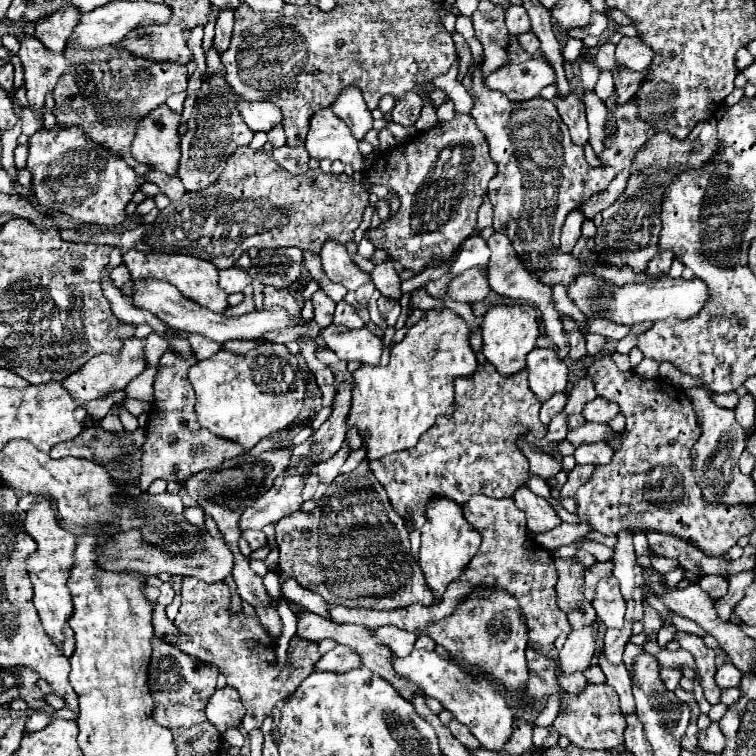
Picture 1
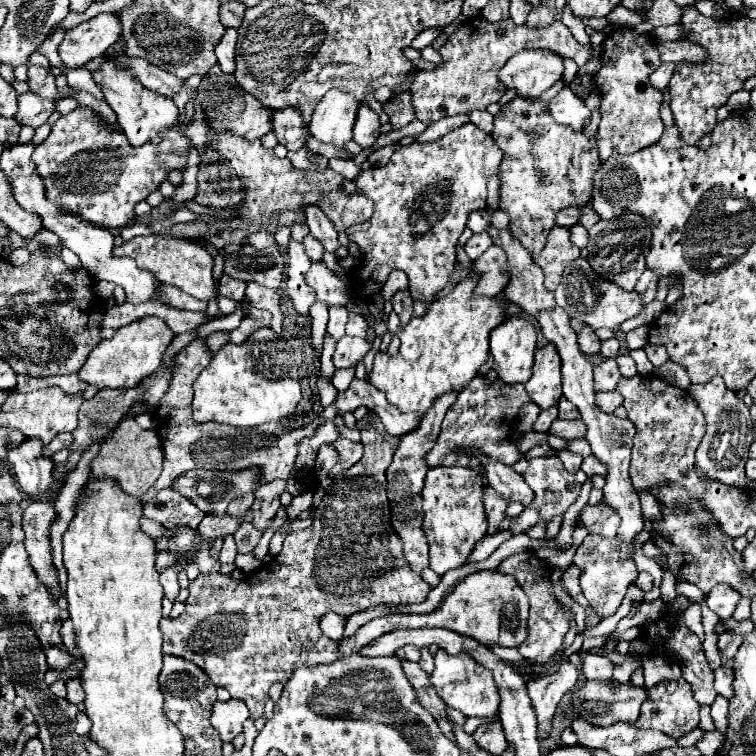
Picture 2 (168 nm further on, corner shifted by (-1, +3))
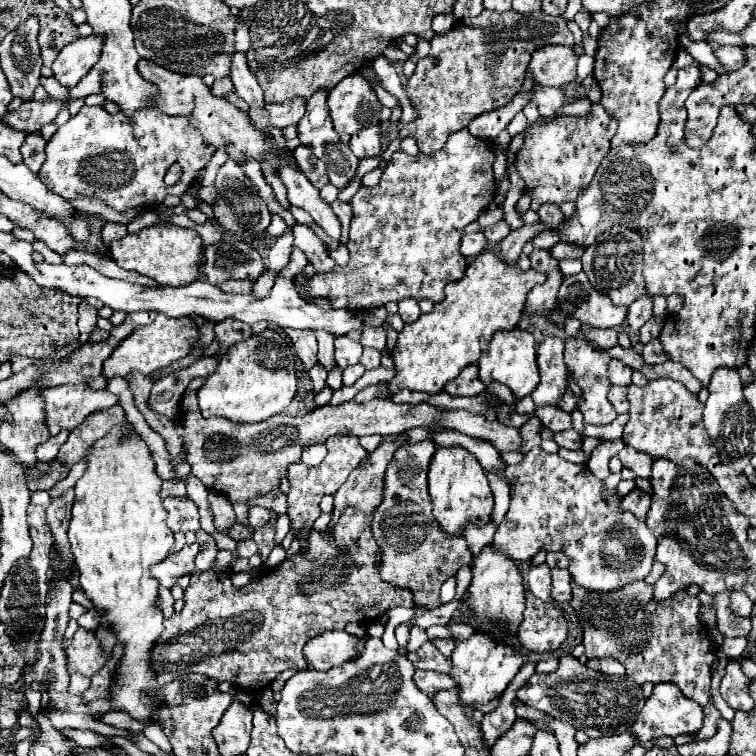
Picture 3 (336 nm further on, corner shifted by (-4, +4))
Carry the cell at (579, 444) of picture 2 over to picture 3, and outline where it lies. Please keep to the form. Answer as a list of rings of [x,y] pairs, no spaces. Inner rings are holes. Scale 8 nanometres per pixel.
[[[574,429],[556,433],[554,441],[558,443],[558,447],[564,447],[564,449],[582,449],[582,437]]]

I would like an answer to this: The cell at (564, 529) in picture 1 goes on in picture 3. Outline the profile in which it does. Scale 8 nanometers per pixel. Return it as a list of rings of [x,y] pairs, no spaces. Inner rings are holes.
[[[642,489],[630,491],[620,501],[620,511],[630,511],[636,519],[646,519],[646,513],[650,509],[650,495]]]

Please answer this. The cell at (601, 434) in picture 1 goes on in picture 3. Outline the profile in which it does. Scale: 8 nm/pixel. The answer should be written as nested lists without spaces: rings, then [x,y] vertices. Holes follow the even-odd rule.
[[[558,405],[536,407],[536,417],[540,417],[542,423],[544,423],[550,431],[554,431],[554,433],[572,429],[572,417],[570,417],[566,411],[562,411]]]

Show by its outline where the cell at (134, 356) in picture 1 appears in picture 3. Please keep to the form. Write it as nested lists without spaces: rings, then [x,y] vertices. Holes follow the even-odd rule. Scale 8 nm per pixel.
[[[158,315],[154,319],[154,323],[146,325],[146,327],[136,327],[132,331],[132,335],[128,335],[126,339],[122,339],[122,343],[118,343],[118,347],[110,353],[110,357],[104,361],[102,365],[102,375],[106,379],[112,377],[130,377],[132,373],[142,373],[142,375],[152,375],[158,369],[170,367],[174,361],[186,357],[190,353],[190,347],[196,343],[198,339],[198,331],[196,325],[190,317],[166,317],[166,315]]]

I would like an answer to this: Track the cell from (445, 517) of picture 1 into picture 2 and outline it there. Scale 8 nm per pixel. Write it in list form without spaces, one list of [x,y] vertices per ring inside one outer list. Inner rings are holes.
[[[429,468],[423,488],[423,530],[429,540],[431,570],[445,574],[451,568],[463,566],[473,546],[487,534],[487,514],[483,508],[485,482],[475,468]]]

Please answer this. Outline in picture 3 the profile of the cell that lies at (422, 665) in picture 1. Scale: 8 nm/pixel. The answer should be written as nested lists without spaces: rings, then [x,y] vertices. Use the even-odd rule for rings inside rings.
[[[476,631],[466,641],[458,641],[450,661],[452,661],[450,677],[456,681],[456,687],[460,689],[458,699],[462,705],[468,705],[468,707],[484,705],[492,699],[498,699],[522,667],[522,655],[520,653],[516,653],[508,645],[494,643],[486,633],[480,633],[480,631]]]

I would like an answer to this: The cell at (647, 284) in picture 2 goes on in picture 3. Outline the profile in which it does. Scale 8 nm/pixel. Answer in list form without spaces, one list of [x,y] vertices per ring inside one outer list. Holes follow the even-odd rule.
[[[644,293],[640,295],[630,307],[628,307],[628,317],[626,317],[626,323],[630,327],[632,333],[640,331],[640,327],[652,317],[652,297],[650,293]]]

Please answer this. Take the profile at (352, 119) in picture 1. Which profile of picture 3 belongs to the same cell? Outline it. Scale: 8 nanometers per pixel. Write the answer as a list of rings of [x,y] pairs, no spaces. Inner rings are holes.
[[[372,125],[354,133],[350,139],[350,149],[358,159],[378,155],[380,153],[380,125]]]

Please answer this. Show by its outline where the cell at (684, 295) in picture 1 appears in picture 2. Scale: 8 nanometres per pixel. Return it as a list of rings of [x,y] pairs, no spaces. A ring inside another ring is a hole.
[[[585,258],[573,260],[563,270],[561,282],[555,290],[555,302],[559,304],[559,308],[563,308],[569,314],[569,318],[579,320],[579,322],[591,326],[593,330],[597,330],[597,328],[615,330],[627,318],[633,318],[643,310],[643,304],[641,304],[637,292],[627,292],[627,290],[619,288],[617,284],[611,284],[609,280],[599,278]]]

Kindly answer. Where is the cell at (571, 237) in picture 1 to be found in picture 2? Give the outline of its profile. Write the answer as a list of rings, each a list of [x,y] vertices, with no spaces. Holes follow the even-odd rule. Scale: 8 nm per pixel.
[[[553,226],[549,230],[545,248],[537,256],[533,256],[533,262],[545,272],[547,290],[555,290],[561,280],[561,272],[567,268],[567,264],[579,258],[579,248],[571,244],[569,234],[569,228]]]

